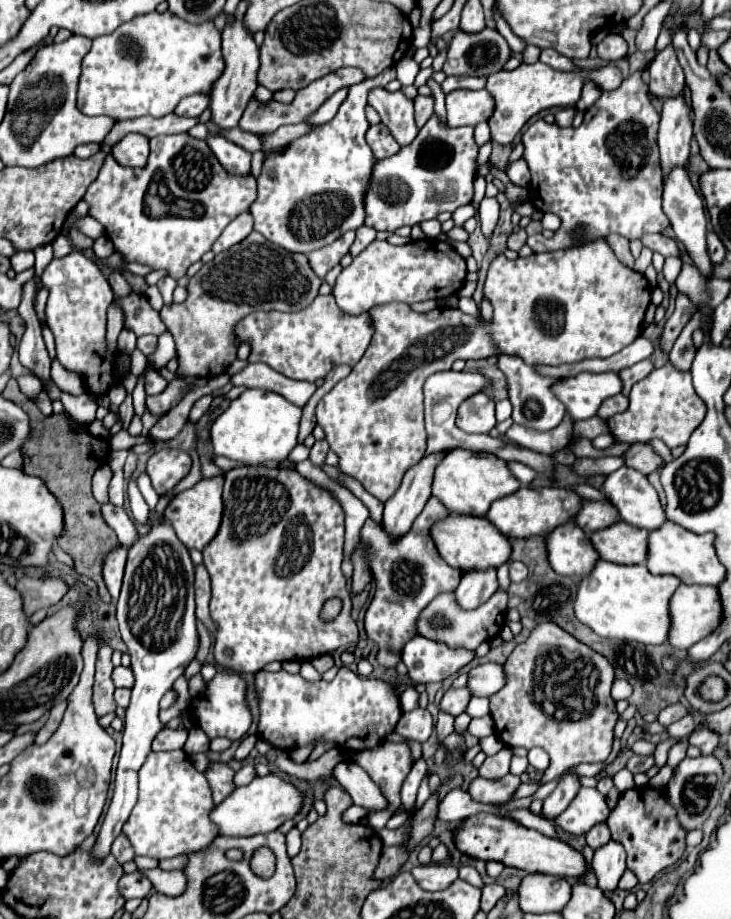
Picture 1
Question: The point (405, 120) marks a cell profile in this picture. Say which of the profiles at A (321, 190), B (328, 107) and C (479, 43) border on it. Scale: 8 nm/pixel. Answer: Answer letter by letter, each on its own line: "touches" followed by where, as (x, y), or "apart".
A: touches (371, 89)
B: apart
C: apart

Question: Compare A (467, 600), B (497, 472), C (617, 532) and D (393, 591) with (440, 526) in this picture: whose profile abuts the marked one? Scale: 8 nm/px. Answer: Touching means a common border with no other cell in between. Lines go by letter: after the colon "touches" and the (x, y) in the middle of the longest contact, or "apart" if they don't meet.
A: touches (479, 569)
B: touches (466, 514)
C: apart
D: touches (437, 547)

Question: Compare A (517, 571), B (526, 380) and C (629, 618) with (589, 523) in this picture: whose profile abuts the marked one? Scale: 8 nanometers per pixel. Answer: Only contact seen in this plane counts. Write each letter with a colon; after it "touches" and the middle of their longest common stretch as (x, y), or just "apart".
A: apart
B: apart
C: apart

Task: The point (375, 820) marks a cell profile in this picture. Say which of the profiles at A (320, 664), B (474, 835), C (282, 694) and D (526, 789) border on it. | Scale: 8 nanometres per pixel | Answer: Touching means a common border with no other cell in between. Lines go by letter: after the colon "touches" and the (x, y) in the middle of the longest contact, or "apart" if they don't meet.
A: apart
B: apart
C: touches (368, 749)
D: apart

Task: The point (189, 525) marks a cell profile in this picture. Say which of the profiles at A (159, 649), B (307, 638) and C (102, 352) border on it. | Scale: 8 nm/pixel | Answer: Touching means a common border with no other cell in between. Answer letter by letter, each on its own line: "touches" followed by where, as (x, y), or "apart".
A: touches (176, 534)
B: touches (222, 512)
C: apart

